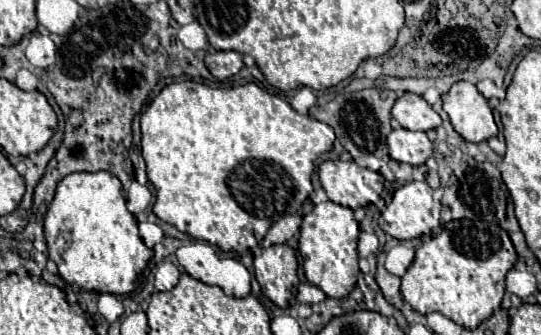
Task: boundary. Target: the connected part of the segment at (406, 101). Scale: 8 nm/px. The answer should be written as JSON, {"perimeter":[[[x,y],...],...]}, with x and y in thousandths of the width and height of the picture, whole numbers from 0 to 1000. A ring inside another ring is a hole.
{"perimeter":[[[745,278],[730,301],[723,343],[756,391],[793,391],[808,385],[815,367],[815,349],[797,325],[797,313],[767,278]]]}

